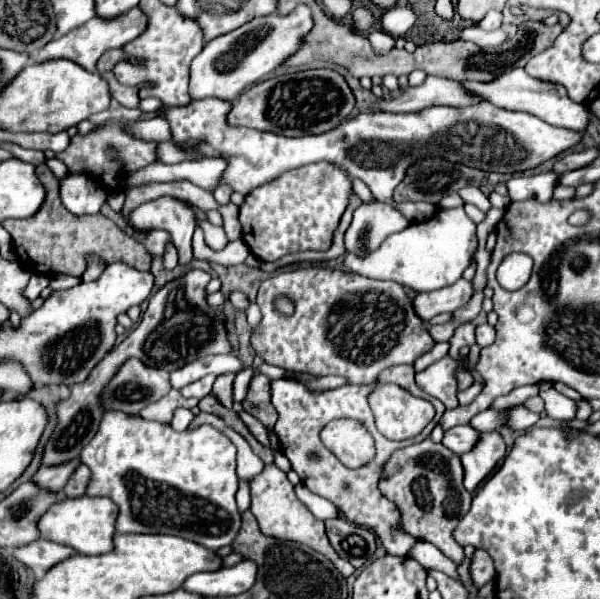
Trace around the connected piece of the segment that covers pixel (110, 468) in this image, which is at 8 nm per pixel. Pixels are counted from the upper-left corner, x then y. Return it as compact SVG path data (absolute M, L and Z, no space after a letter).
M123 411L105 413L97 435L81 451L81 461L91 467L91 485L87 495L109 497L119 505L119 533L165 533L177 535L209 549L231 545L241 529L241 513L235 503L235 445L211 425L201 425L195 431L173 431L169 423L145 421L139 415Z

